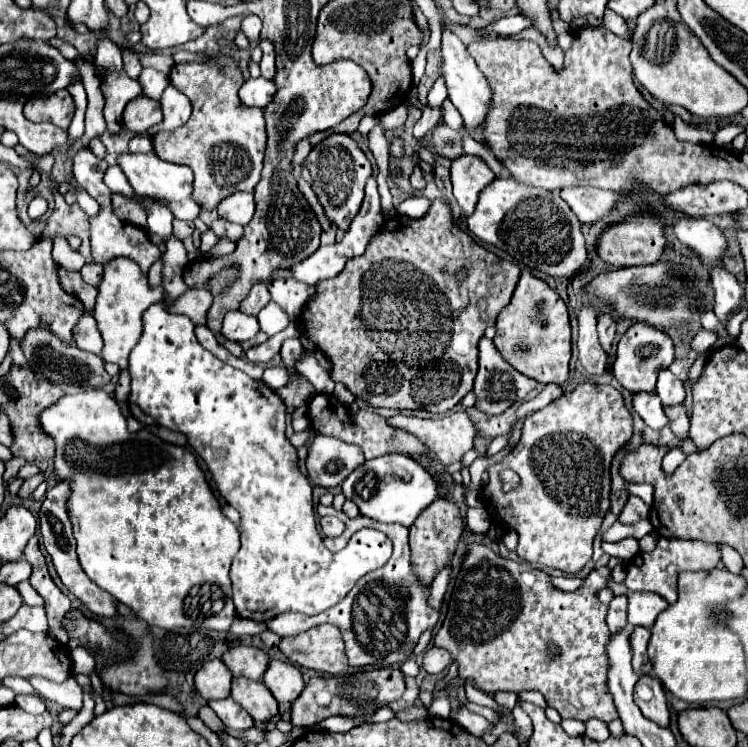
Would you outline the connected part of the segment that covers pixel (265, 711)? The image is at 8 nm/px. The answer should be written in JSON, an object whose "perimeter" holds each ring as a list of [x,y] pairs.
{"perimeter":[[[235,678],[231,682],[231,698],[239,702],[255,722],[267,722],[277,714],[277,700],[267,692],[265,684],[259,680]]]}

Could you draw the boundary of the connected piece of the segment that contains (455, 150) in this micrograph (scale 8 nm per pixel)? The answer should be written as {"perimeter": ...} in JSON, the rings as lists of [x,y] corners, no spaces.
{"perimeter":[[[437,124],[433,128],[433,138],[431,138],[431,144],[435,146],[437,152],[445,154],[447,158],[459,158],[463,154],[463,148],[461,148],[461,136],[467,134],[465,128],[461,132],[453,132],[447,124]]]}

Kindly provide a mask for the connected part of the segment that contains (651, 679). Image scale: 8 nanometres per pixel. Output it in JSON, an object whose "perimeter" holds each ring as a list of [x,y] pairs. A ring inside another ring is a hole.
{"perimeter":[[[641,676],[635,684],[635,704],[639,706],[639,710],[643,712],[643,716],[647,716],[649,720],[653,720],[655,724],[667,728],[669,726],[669,708],[667,708],[667,698],[665,698],[665,690],[659,682],[659,678],[655,676]]]}

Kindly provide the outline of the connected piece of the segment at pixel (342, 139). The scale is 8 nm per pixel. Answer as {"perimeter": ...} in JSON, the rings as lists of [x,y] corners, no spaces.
{"perimeter":[[[333,134],[329,138],[325,138],[323,142],[319,142],[311,154],[307,156],[307,166],[311,170],[313,176],[313,190],[319,196],[327,218],[341,230],[347,230],[347,224],[351,222],[351,218],[355,216],[355,212],[359,212],[361,208],[361,200],[363,200],[363,188],[367,178],[371,176],[371,162],[367,160],[367,156],[361,152],[361,148],[357,146],[357,142],[353,138],[349,138],[347,134]]]}

